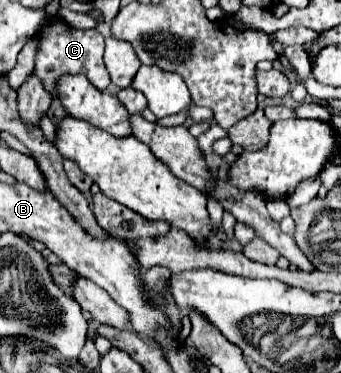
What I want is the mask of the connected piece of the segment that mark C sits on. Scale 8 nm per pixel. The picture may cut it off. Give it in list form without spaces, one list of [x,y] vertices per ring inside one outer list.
[[[47,16],[43,22],[43,28],[37,36],[37,54],[35,54],[35,70],[33,76],[37,76],[43,84],[43,88],[57,96],[57,80],[63,74],[85,74],[87,80],[95,88],[107,88],[111,84],[109,72],[103,64],[103,50],[105,50],[105,38],[97,30],[79,30],[69,26],[61,16]]]

